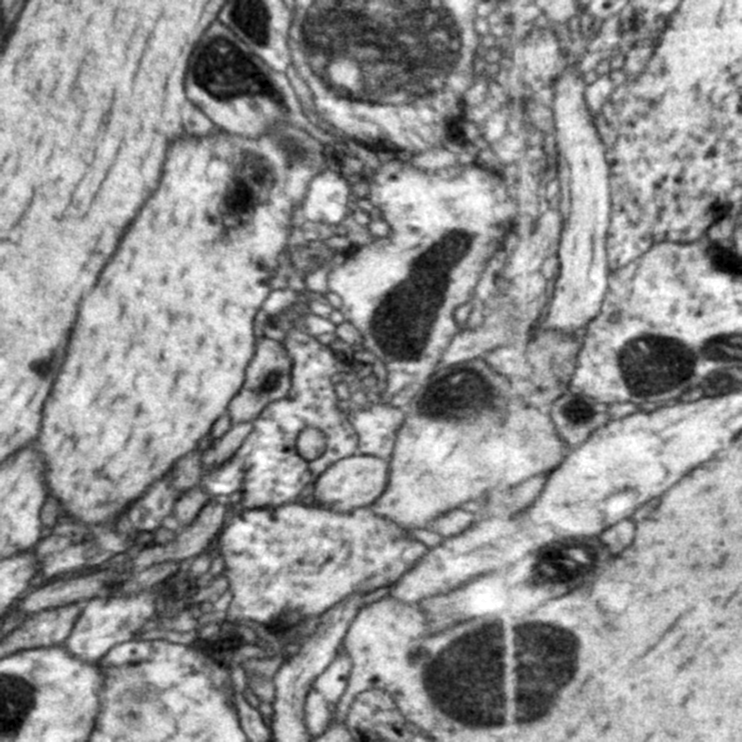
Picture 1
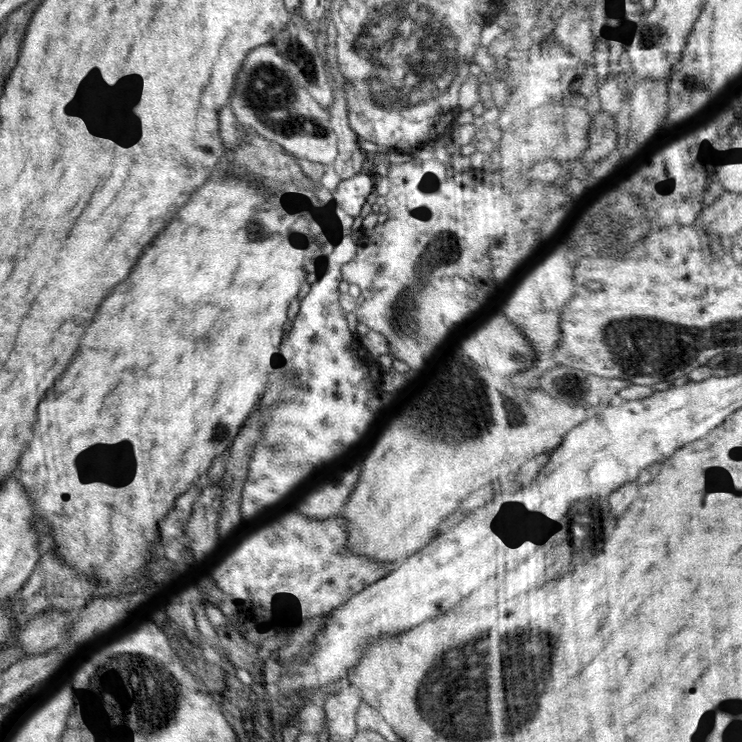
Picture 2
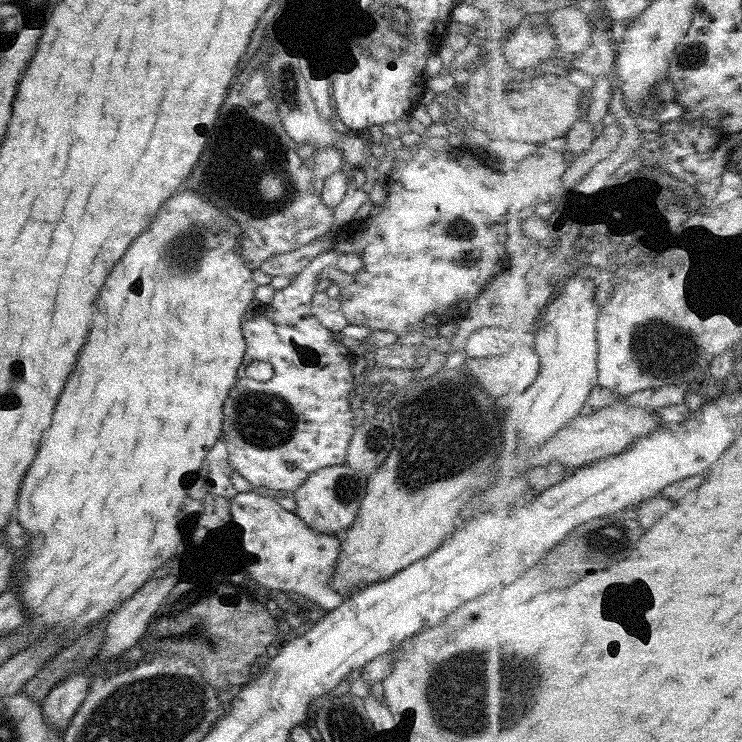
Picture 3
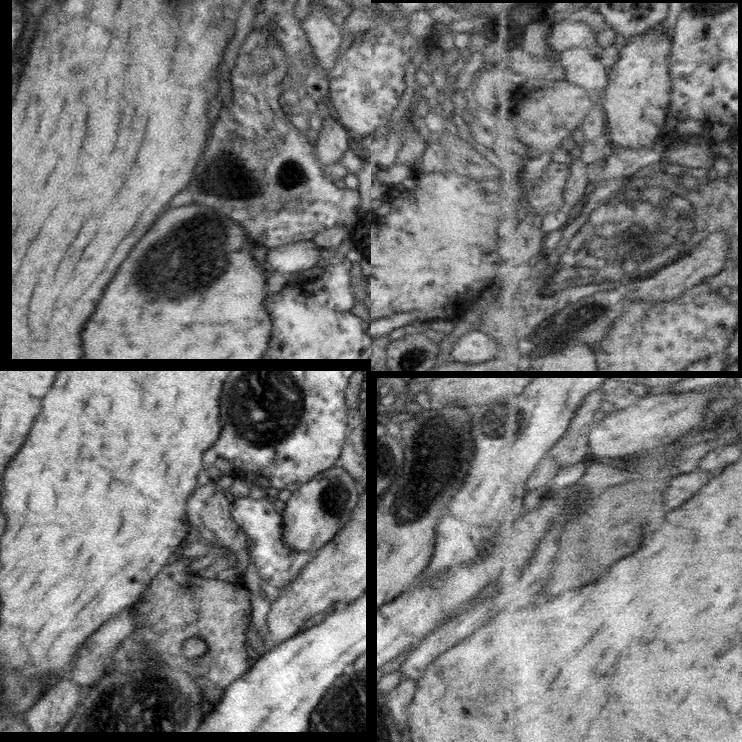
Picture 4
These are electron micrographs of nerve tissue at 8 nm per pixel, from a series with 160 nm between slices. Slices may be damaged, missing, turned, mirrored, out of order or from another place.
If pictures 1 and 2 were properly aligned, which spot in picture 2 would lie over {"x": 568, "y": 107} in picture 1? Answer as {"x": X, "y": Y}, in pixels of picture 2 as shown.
{"x": 576, "y": 121}

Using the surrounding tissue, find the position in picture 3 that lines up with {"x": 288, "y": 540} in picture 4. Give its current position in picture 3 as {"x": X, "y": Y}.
{"x": 293, "y": 539}

